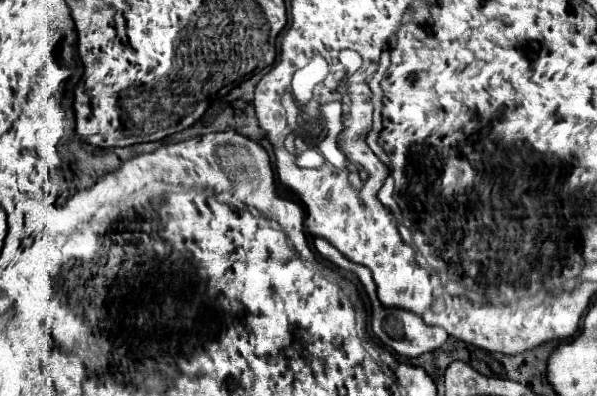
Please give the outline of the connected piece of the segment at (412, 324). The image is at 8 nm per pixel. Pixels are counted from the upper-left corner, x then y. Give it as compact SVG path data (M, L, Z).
M316 238L316 240L314 240L314 246L316 246L316 250L318 250L326 260L330 260L332 264L336 264L336 266L340 266L340 268L344 268L344 270L352 270L352 272L360 278L360 282L364 284L364 290L366 290L366 294L368 294L368 298L370 298L370 302L372 302L372 326L370 326L370 328L372 328L372 332L380 338L380 342L382 342L386 348L390 348L390 350L394 350L394 352L398 352L398 354L402 354L402 356L416 358L416 356L420 356L420 354L424 354L424 352L432 352L432 350L440 348L440 346L448 340L448 334L446 334L444 328L440 328L440 326L426 326L418 314L414 314L414 312L410 312L410 310L402 310L402 308L388 308L388 306L382 306L380 300L378 300L378 294L376 294L376 284L374 284L372 274L370 274L370 270L368 270L366 266L358 266L358 264L350 262L340 250L336 250L334 246L330 246L330 242L326 242L326 240L322 240L322 238Z

